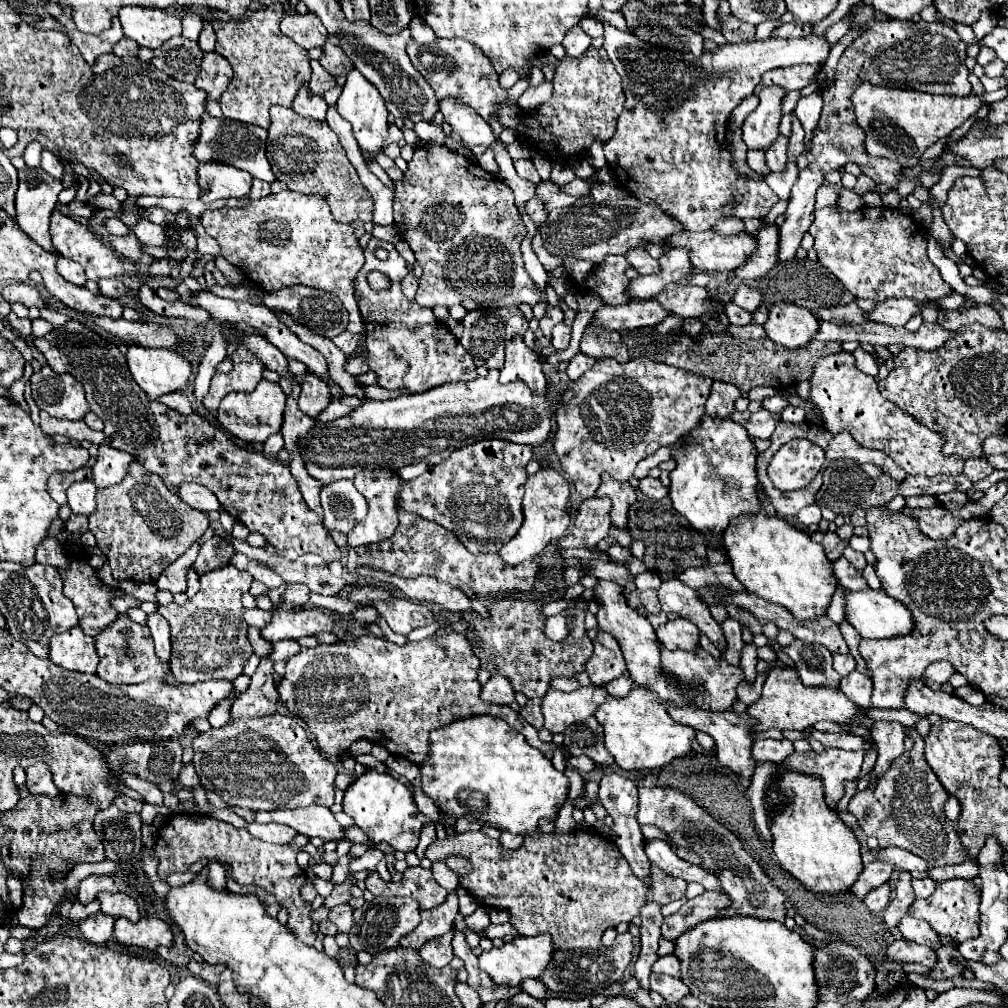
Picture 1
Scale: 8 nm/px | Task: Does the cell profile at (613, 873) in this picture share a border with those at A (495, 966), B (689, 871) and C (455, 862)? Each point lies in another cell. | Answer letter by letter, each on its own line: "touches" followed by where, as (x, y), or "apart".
A: touches (541, 933)
B: touches (667, 873)
C: touches (461, 857)

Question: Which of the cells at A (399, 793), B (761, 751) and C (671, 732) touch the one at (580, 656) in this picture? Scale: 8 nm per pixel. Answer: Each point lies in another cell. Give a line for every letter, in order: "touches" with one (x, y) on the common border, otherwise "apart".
A: apart
B: apart
C: apart

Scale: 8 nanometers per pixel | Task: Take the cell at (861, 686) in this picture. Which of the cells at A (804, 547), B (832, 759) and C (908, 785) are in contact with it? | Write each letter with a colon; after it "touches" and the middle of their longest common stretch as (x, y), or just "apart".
A: apart
B: apart
C: apart

